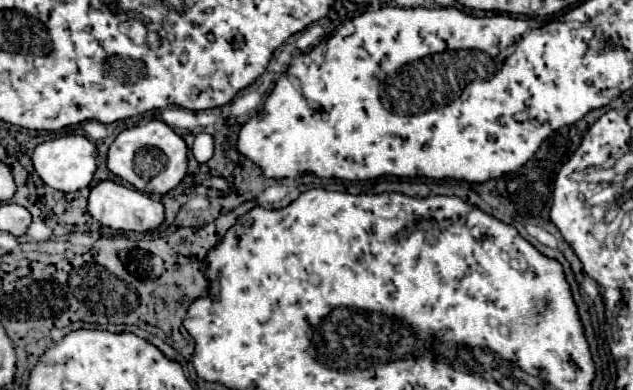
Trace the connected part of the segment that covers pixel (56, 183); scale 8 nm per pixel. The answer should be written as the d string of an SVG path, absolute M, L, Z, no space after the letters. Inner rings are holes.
M64 136L38 144L32 154L32 164L42 182L50 188L60 192L76 192L92 182L96 172L96 158L96 146L86 136Z

